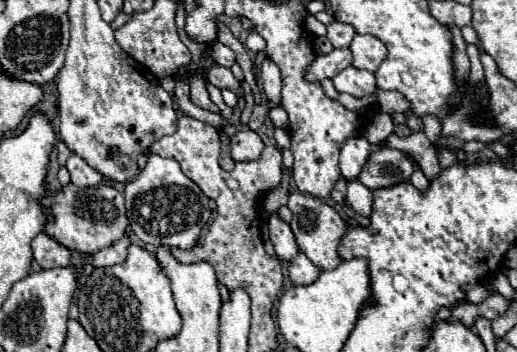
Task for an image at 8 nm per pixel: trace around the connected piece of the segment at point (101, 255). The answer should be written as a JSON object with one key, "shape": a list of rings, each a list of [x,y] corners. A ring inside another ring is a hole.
{"shape":[[[124,236],[124,240],[120,240],[118,244],[114,244],[112,248],[104,248],[104,250],[100,250],[100,252],[96,252],[94,256],[92,256],[92,266],[94,268],[106,268],[106,266],[114,266],[114,264],[122,264],[124,260],[126,260],[126,256],[128,256],[128,246],[130,246],[130,242],[128,242],[128,238]]]}

